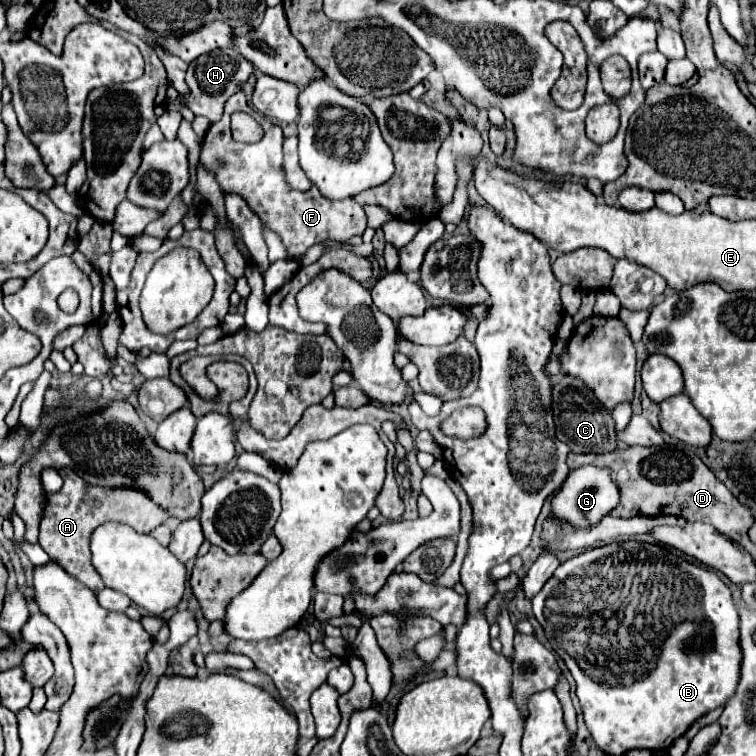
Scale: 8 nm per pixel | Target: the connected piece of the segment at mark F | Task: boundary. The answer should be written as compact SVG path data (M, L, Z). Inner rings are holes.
M243 92L233 94L225 102L223 118L209 126L201 144L201 164L215 176L223 194L239 194L247 202L251 212L259 216L261 224L281 238L281 242L287 248L287 258L299 260L313 244L327 238L345 242L355 234L363 234L367 226L365 212L357 202L349 198L333 202L325 198L317 188L311 188L309 192L299 192L285 182L283 130L277 124L271 124L261 112L255 112L247 104L247 98ZM237 110L251 114L263 126L265 130L263 140L259 140L257 144L239 144L231 138L229 116ZM219 160L225 164L217 164Z

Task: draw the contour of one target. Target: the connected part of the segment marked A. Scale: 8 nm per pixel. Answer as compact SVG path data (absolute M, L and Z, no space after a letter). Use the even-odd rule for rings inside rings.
M61 468L61 478L65 480L63 488L55 494L47 494L47 506L41 518L39 544L53 560L57 560L65 570L69 570L69 574L73 574L79 582L83 582L93 592L97 592L105 588L105 584L91 564L91 552L89 552L91 532L103 522L113 520L113 522L129 524L133 530L147 534L155 526L165 522L169 516L145 492L131 490L131 488L107 490L101 486L91 486L69 468Z

